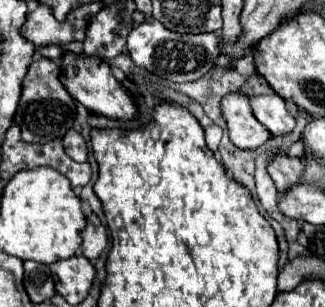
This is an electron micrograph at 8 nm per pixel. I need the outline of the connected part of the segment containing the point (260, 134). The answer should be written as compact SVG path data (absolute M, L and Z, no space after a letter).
M243 92L229 94L229 96L225 96L225 100L221 104L221 112L227 122L231 142L237 148L253 150L253 148L263 146L271 134L267 134L263 124L259 124L255 120L255 116L251 116L247 100L249 100L249 96Z

